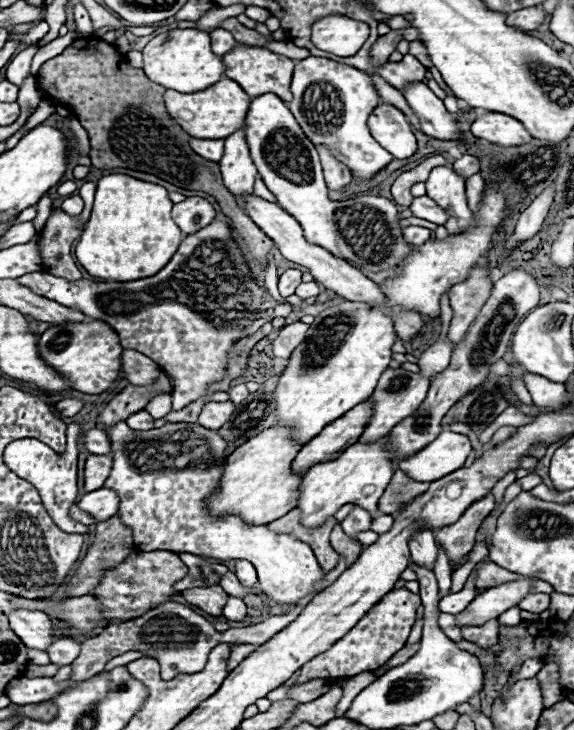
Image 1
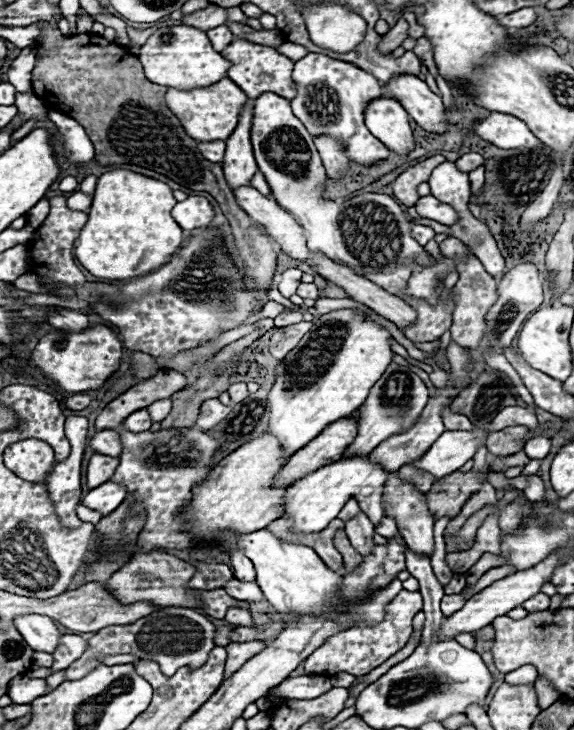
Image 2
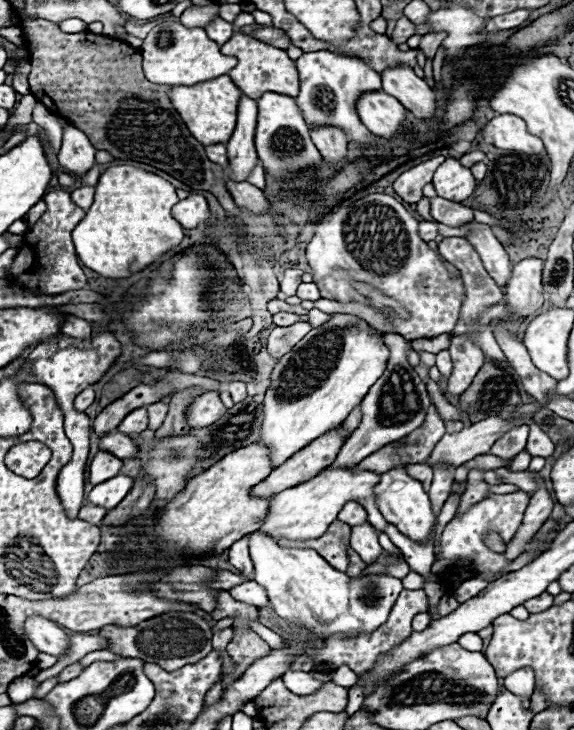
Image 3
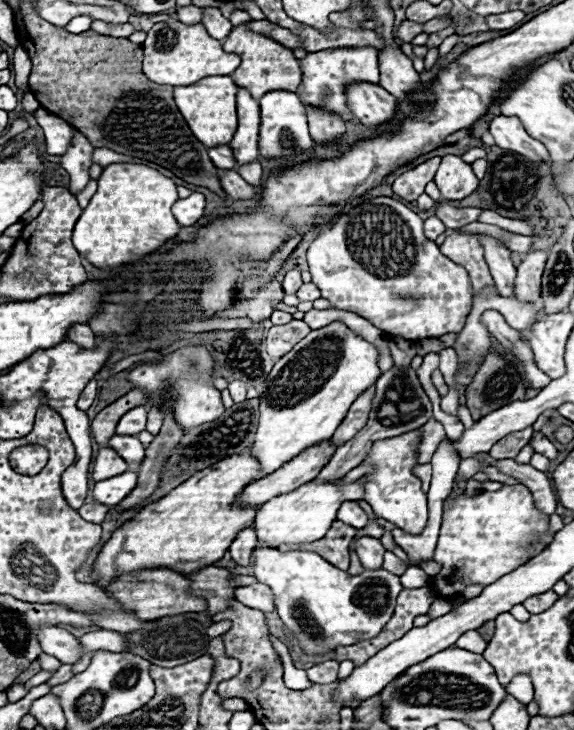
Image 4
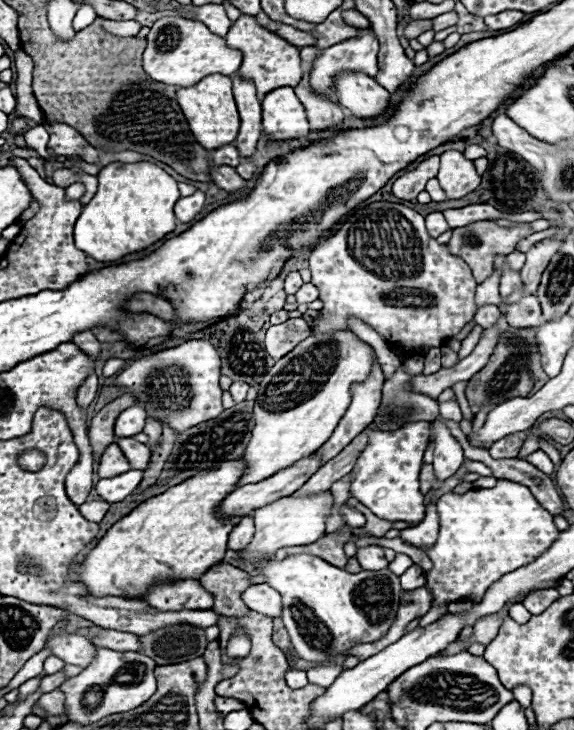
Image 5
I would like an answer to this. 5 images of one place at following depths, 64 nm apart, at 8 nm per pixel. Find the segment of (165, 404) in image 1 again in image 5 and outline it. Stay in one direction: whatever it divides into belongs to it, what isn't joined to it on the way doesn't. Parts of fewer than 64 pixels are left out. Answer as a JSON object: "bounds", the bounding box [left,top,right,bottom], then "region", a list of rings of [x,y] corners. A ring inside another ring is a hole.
{"bounds":[144,418,162,446],"region":[[[148,418],[146,420],[146,426],[144,426],[144,432],[148,434],[148,438],[150,438],[150,446],[154,446],[158,440],[160,440],[160,436],[162,436],[162,426],[160,426],[160,422],[156,422],[156,418]]]}

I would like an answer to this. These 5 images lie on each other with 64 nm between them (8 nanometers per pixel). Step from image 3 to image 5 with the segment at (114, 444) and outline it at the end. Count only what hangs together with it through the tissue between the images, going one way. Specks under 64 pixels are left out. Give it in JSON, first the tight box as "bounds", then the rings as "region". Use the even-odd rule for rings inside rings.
{"bounds":[114,438,150,470],"region":[[[116,438],[114,440],[120,450],[124,450],[124,456],[128,458],[130,462],[130,468],[134,470],[144,470],[148,466],[148,460],[150,460],[150,448],[146,444],[140,444],[138,440],[134,438]]]}

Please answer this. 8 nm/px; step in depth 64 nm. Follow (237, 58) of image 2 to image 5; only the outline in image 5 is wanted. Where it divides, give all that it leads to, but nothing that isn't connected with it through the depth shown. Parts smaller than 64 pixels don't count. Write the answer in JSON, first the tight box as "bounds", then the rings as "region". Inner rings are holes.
{"bounds":[226,16,302,100],"region":[[[242,16],[238,18],[228,34],[226,34],[226,44],[228,48],[240,50],[244,54],[242,66],[238,70],[240,78],[254,82],[256,86],[256,96],[262,100],[264,94],[268,94],[268,90],[276,90],[276,86],[292,86],[296,88],[298,82],[302,80],[302,60],[300,60],[300,48],[290,46],[286,40],[282,40],[280,36],[260,28],[256,24],[254,16]]]}

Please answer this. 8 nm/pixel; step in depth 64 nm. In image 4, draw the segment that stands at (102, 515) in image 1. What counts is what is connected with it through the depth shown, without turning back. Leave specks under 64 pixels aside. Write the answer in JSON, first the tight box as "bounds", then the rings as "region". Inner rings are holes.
{"bounds":[92,472,136,508],"region":[[[124,472],[114,478],[96,482],[92,496],[96,502],[112,508],[112,506],[120,504],[134,490],[134,486],[136,486],[136,472]]]}

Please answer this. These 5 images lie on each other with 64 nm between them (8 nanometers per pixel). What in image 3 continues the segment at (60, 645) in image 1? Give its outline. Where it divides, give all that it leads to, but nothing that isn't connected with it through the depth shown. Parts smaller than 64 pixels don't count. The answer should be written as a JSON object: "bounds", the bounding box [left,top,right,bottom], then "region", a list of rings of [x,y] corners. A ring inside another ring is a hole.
{"bounds":[34,634,102,683],"region":[[[74,634],[74,636],[70,636],[68,642],[70,642],[70,646],[68,646],[64,658],[58,658],[58,662],[51,668],[41,670],[40,674],[34,677],[37,682],[41,683],[52,676],[57,676],[58,672],[60,672],[64,666],[78,662],[82,656],[86,656],[88,652],[100,650],[100,646],[102,646],[102,640],[98,638],[98,634],[94,634],[94,636],[88,636],[88,634]]]}

